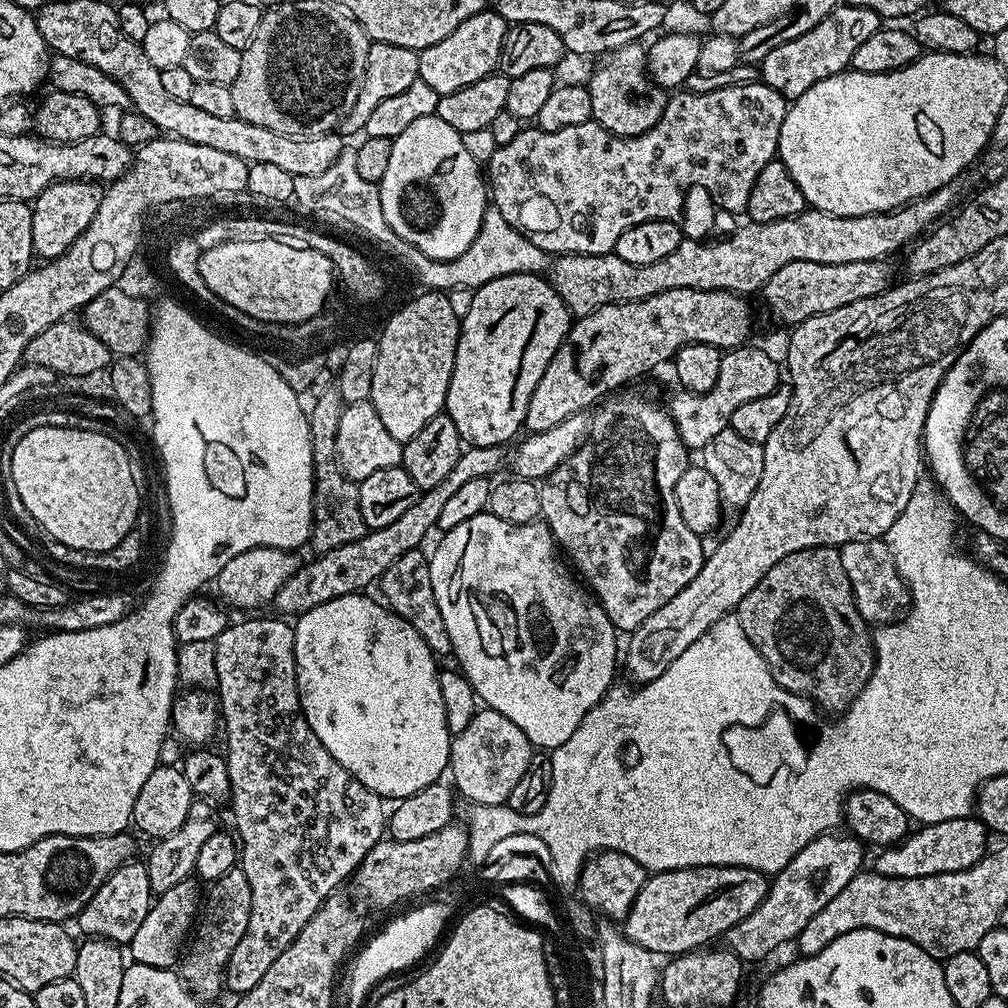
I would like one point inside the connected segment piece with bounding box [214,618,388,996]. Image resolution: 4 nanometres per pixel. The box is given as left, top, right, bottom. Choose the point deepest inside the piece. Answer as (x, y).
(304, 824)

